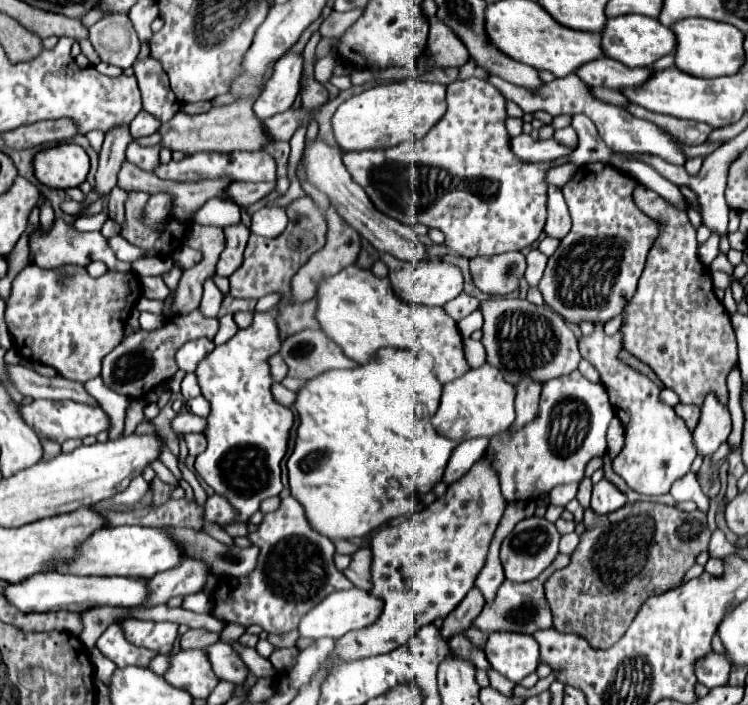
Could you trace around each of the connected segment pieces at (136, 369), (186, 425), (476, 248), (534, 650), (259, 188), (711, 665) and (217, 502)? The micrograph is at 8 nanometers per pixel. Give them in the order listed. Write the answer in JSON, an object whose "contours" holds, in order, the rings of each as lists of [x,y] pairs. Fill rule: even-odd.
{"contours":[[[[193,310],[189,314],[179,314],[173,316],[171,320],[167,320],[159,330],[153,332],[145,332],[139,330],[137,334],[127,336],[117,348],[113,348],[113,352],[109,352],[103,358],[103,370],[101,370],[101,378],[105,382],[107,388],[111,388],[113,392],[127,396],[131,400],[143,398],[147,392],[151,392],[153,388],[157,388],[159,384],[165,384],[165,380],[169,380],[175,372],[177,372],[177,362],[175,362],[175,352],[189,340],[197,340],[197,338],[213,338],[215,344],[225,344],[229,338],[235,336],[237,324],[233,320],[231,314],[221,316],[219,322],[217,318],[205,318],[199,310]]],[[[191,412],[177,414],[173,420],[173,430],[179,434],[189,434],[189,432],[203,432],[207,428],[207,420],[201,416],[195,416]]],[[[467,78],[447,86],[447,114],[433,130],[413,142],[393,148],[345,152],[345,166],[353,180],[367,192],[375,208],[403,224],[425,224],[445,234],[445,244],[465,258],[495,256],[509,250],[533,246],[547,220],[547,182],[545,174],[553,166],[567,164],[567,156],[549,162],[525,162],[511,150],[507,134],[505,96],[487,80]]],[[[493,632],[485,644],[485,654],[493,670],[515,684],[535,672],[539,666],[539,644],[527,634]]],[[[233,182],[227,188],[227,196],[231,196],[239,206],[249,206],[273,192],[275,186],[277,182]]],[[[711,652],[707,658],[699,660],[695,666],[695,674],[697,680],[701,684],[705,684],[707,688],[715,688],[715,686],[723,686],[729,680],[729,672],[731,672],[731,664],[725,656]]],[[[213,494],[207,500],[207,506],[203,510],[203,518],[223,526],[223,524],[229,524],[229,522],[233,522],[237,518],[237,510],[223,496]]]]}

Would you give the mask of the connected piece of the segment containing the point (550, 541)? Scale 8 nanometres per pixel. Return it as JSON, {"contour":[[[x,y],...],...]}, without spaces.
{"contour":[[[525,518],[521,520],[515,530],[515,534],[509,534],[501,544],[501,564],[505,570],[505,578],[511,582],[529,582],[535,580],[557,556],[559,546],[559,532],[553,522],[547,522],[545,518]]]}

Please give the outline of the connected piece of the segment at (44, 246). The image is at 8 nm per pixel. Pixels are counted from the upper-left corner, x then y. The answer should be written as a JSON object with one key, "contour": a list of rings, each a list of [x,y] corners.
{"contour":[[[61,218],[55,220],[55,226],[47,236],[39,236],[39,232],[33,232],[29,238],[29,248],[35,252],[35,264],[39,268],[47,268],[47,270],[67,266],[67,264],[87,266],[89,262],[95,262],[95,260],[103,260],[109,270],[121,270],[121,272],[131,270],[131,266],[127,262],[121,262],[115,258],[115,254],[107,246],[107,240],[101,232],[77,232],[71,224],[63,222]]]}

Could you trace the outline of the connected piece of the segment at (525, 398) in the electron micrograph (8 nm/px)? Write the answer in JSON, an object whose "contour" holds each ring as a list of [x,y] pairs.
{"contour":[[[523,378],[517,386],[517,398],[515,398],[515,410],[517,410],[517,420],[515,420],[515,428],[525,426],[527,422],[531,422],[537,414],[537,406],[539,406],[539,396],[541,396],[541,384],[537,380],[531,378]]]}

